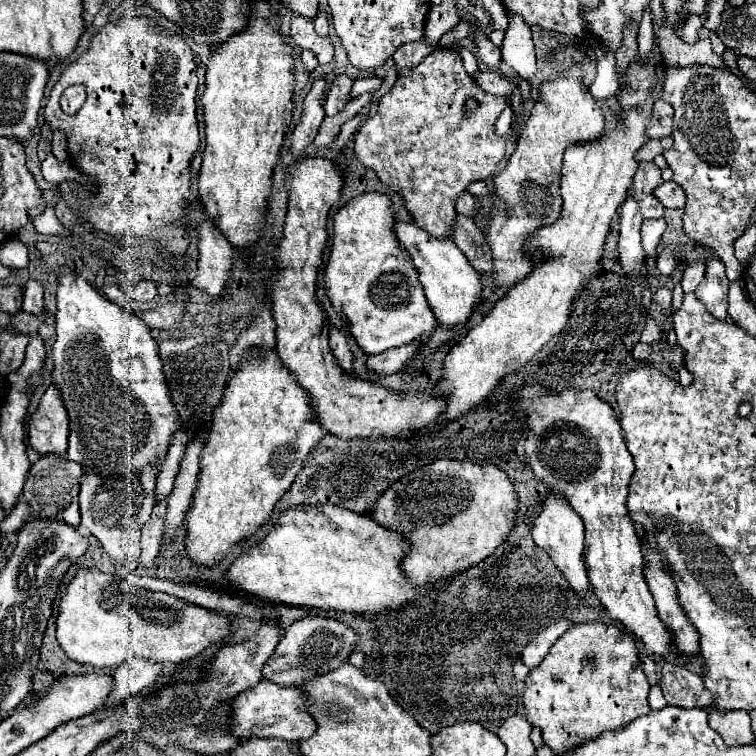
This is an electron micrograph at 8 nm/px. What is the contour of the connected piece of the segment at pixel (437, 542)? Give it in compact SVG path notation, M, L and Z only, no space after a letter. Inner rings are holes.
M444 458L428 463L428 469L414 469L394 481L376 499L368 515L380 527L400 533L410 543L410 551L402 559L402 573L406 575L406 579L414 587L432 587L440 579L450 579L480 563L484 557L492 555L514 527L516 505L518 497L514 485L496 465L478 465L470 461Z

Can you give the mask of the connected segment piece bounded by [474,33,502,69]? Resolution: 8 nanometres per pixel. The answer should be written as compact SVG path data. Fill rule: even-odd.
M478 33L474 39L476 39L476 45L480 49L480 61L484 61L490 69L500 69L500 65L502 65L502 51L500 51L500 47L496 47L482 33Z

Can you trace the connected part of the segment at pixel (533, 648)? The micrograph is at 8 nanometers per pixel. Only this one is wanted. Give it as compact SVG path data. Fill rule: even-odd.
M558 619L554 625L546 627L544 631L540 631L524 649L522 649L522 661L526 661L528 667L536 667L544 655L548 653L548 649L554 645L554 641L570 627L574 625L572 619Z

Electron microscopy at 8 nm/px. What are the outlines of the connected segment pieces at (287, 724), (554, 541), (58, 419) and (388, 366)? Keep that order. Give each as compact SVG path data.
M262 679L256 687L240 693L234 699L234 735L240 739L254 737L278 737L288 743L310 739L316 733L316 721L306 707L306 693L298 687L280 687Z
M552 491L548 495L548 499L544 501L542 513L534 521L532 537L538 547L546 549L546 553L552 559L552 563L556 565L556 569L560 569L564 579L574 589L576 597L580 601L584 601L586 593L590 589L590 579L588 579L588 571L586 571L586 563L584 563L584 523L576 515L576 511L570 507L570 503L566 503L566 499L562 495L558 495L556 491Z
M56 383L48 385L36 413L30 419L30 445L40 453L64 455L68 449L68 413Z
M414 339L410 345L392 347L390 351L384 351L384 353L378 353L378 355L370 355L366 365L372 371L376 371L376 373L396 373L396 371L402 371L418 355L422 343L424 343L422 339Z

